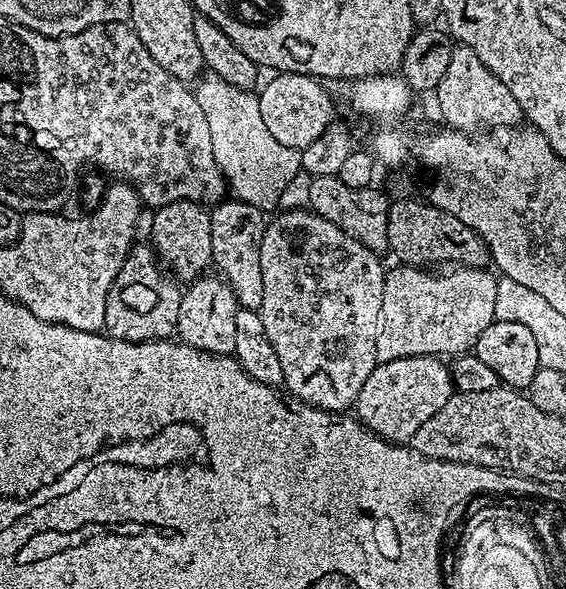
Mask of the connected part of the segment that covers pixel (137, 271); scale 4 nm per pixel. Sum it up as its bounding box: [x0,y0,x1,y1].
[104,244,182,342]

